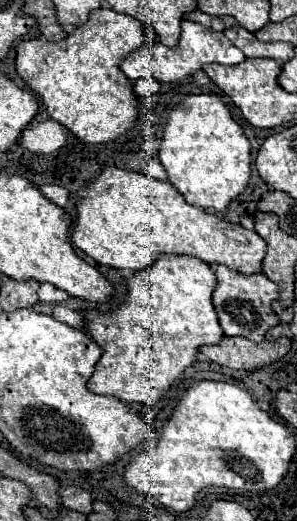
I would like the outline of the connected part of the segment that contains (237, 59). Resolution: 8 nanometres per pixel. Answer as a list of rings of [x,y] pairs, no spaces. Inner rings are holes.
[[[182,21],[182,35],[180,35],[180,45],[176,49],[170,49],[162,43],[144,47],[144,49],[136,49],[134,53],[130,53],[124,63],[122,63],[122,71],[126,73],[128,79],[142,79],[142,77],[150,77],[156,79],[160,83],[178,83],[184,81],[188,77],[192,77],[196,71],[202,71],[202,67],[206,63],[220,63],[220,65],[238,65],[246,61],[246,55],[234,47],[224,33],[216,33],[208,27],[202,27],[198,23],[192,21]]]

